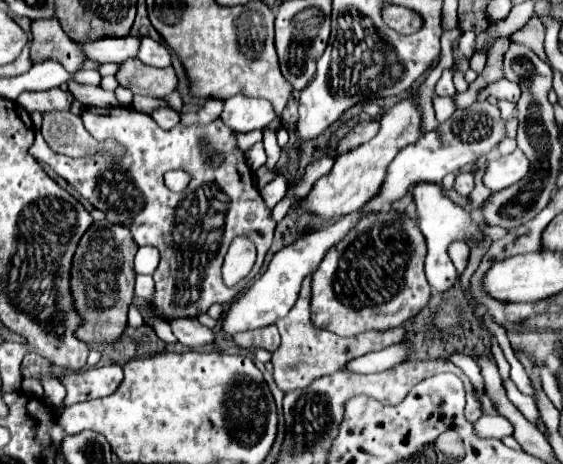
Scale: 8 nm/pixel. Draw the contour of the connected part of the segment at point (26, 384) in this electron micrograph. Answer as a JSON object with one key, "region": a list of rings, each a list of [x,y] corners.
{"region":[[[22,378],[20,388],[22,388],[24,394],[32,394],[34,398],[42,398],[44,396],[44,388],[42,388],[42,382],[38,378]]]}

